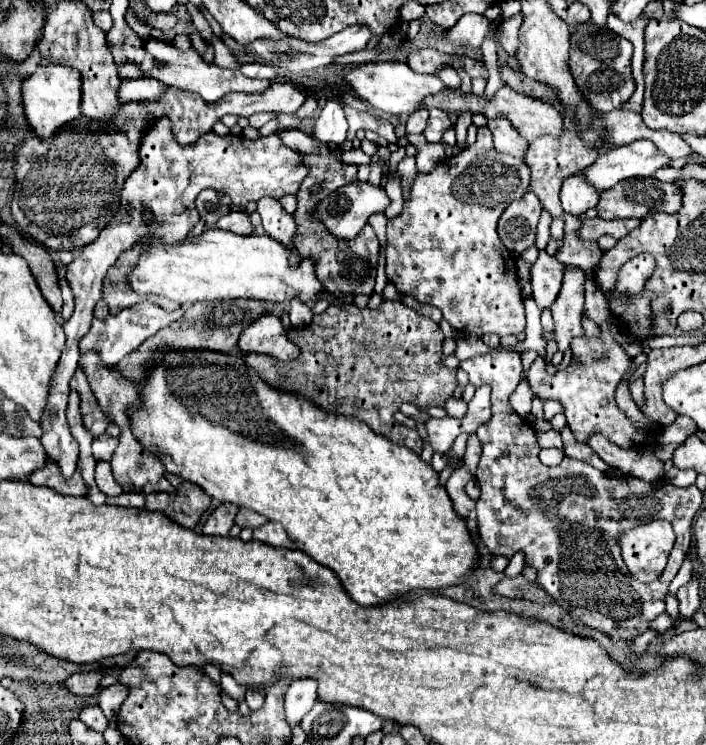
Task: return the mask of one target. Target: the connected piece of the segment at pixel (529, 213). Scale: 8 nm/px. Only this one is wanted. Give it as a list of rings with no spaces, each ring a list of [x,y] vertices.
[[[533,193],[511,203],[499,219],[499,237],[511,255],[519,257],[535,241],[535,229],[541,215],[541,203]]]

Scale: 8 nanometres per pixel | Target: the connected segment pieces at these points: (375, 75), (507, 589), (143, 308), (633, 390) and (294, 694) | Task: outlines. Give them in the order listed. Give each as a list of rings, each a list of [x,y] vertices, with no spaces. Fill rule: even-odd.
[[[377,61],[377,63],[363,63],[355,69],[349,69],[343,73],[343,81],[363,99],[369,101],[373,107],[389,113],[389,115],[409,115],[417,109],[423,109],[423,99],[427,95],[433,95],[445,85],[435,75],[421,75],[411,71],[407,63],[403,61]]]
[[[523,575],[519,577],[505,577],[493,587],[495,595],[509,597],[509,599],[529,599],[535,603],[551,603],[551,595],[547,595],[539,585],[531,585],[525,581]]]
[[[141,301],[141,303],[133,305],[133,307],[123,309],[119,315],[107,315],[105,319],[93,319],[89,333],[79,343],[79,349],[81,349],[81,353],[85,353],[89,349],[95,349],[101,355],[103,363],[117,365],[125,355],[129,355],[131,351],[135,351],[135,347],[139,347],[145,339],[153,337],[159,329],[171,325],[173,321],[179,321],[181,317],[183,317],[183,309],[181,307],[177,311],[167,313],[157,303]]]
[[[643,377],[636,378],[633,380],[630,385],[630,393],[633,398],[633,400],[638,404],[638,405],[643,405],[644,403],[644,381]]]
[[[295,679],[289,685],[289,691],[285,695],[285,713],[291,727],[301,723],[303,715],[311,711],[311,707],[317,701],[317,683],[315,679]]]

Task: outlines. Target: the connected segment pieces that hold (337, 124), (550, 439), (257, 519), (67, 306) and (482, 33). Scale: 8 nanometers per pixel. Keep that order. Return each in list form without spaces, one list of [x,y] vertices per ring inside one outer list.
[[[329,101],[317,115],[315,125],[313,125],[313,133],[311,133],[317,141],[321,143],[333,143],[339,145],[345,141],[345,113],[341,109],[339,103]]]
[[[545,431],[545,433],[537,433],[539,435],[539,445],[541,447],[557,447],[557,449],[563,449],[563,441],[561,441],[561,435],[557,431]]]
[[[239,507],[239,511],[237,511],[237,525],[239,525],[239,527],[257,529],[257,527],[261,527],[261,525],[267,523],[267,521],[269,521],[269,519],[267,519],[265,515],[259,515],[259,513],[255,513],[255,511],[247,509],[247,507]]]
[[[61,281],[59,287],[61,287],[61,293],[63,293],[63,313],[61,313],[61,321],[67,321],[69,319],[69,313],[73,313],[73,293],[71,293],[67,281]]]
[[[475,13],[463,15],[463,19],[459,19],[457,25],[447,31],[447,37],[457,47],[467,47],[467,49],[479,49],[487,35],[497,39],[497,25],[493,25],[487,17]]]

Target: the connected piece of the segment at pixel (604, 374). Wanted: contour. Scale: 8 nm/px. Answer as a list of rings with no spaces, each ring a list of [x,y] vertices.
[[[593,279],[585,281],[585,313],[599,325],[599,337],[575,337],[571,341],[571,361],[569,365],[561,367],[555,375],[545,371],[543,359],[537,357],[527,373],[531,389],[535,395],[545,399],[557,399],[565,407],[565,417],[579,441],[585,441],[587,435],[601,433],[609,437],[621,449],[631,447],[645,447],[655,445],[655,435],[647,435],[647,431],[639,429],[615,403],[615,389],[625,375],[632,362],[622,346],[611,337],[611,323],[609,323],[609,305],[603,297],[601,289],[595,285]]]

